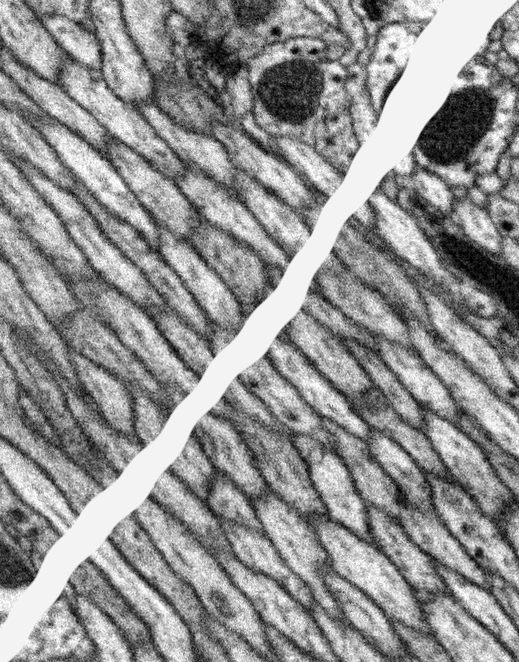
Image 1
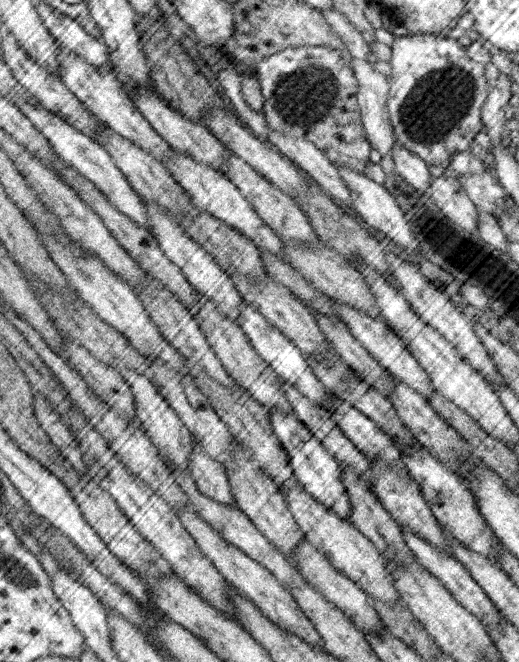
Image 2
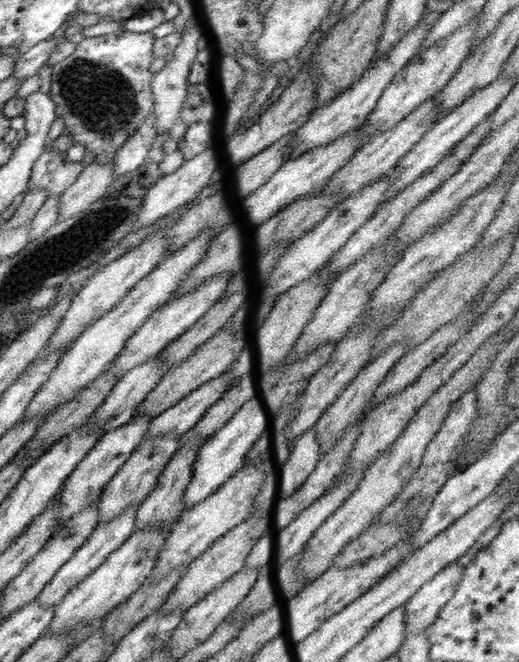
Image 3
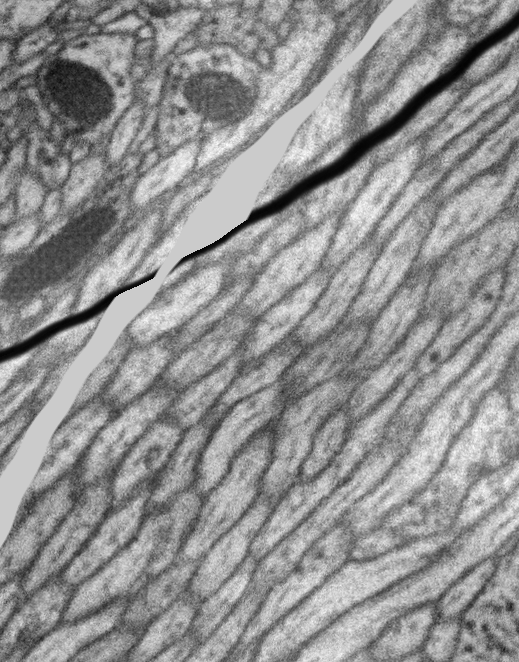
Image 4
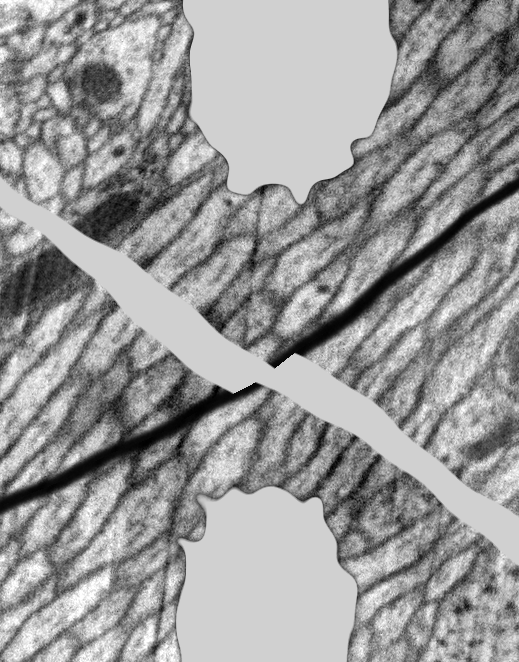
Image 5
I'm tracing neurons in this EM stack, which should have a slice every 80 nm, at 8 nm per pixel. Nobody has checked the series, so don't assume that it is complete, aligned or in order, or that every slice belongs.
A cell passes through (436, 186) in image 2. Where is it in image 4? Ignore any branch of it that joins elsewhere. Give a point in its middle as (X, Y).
(85, 176)

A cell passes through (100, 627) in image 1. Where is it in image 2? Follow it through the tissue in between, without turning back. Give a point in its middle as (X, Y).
(84, 608)

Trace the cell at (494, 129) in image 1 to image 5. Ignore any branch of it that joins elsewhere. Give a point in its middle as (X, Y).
(111, 73)

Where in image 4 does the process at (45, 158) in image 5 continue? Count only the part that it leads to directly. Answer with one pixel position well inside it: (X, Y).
(29, 196)

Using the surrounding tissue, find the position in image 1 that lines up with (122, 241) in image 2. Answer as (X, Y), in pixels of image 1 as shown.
(114, 235)

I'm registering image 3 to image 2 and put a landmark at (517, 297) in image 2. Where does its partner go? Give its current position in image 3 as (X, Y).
(7, 296)

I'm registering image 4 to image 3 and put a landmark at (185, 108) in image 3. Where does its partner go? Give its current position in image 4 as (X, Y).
(159, 114)

